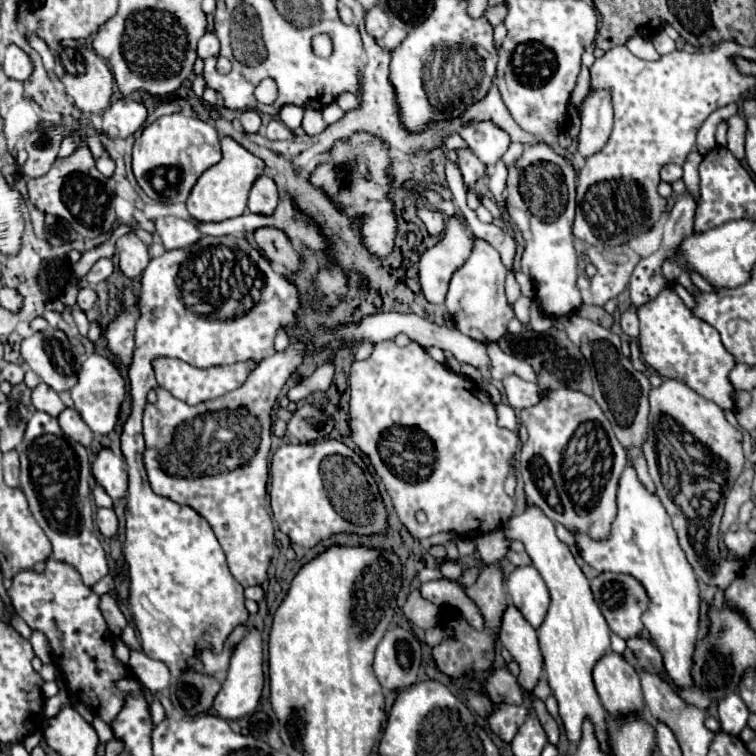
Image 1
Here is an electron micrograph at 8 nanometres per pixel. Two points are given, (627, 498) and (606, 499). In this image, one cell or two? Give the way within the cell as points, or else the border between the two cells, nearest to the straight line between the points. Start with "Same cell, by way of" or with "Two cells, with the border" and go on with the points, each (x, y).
Two cells, with the border (575, 536), (575, 534), (583, 533), (594, 541), (608, 540), (611, 537), (611, 526), (617, 515), (619, 482), (627, 466)

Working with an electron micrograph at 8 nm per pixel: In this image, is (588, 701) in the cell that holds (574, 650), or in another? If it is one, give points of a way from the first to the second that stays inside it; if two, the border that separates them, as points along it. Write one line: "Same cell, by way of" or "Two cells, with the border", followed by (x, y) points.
Same cell, by way of (577, 676)

